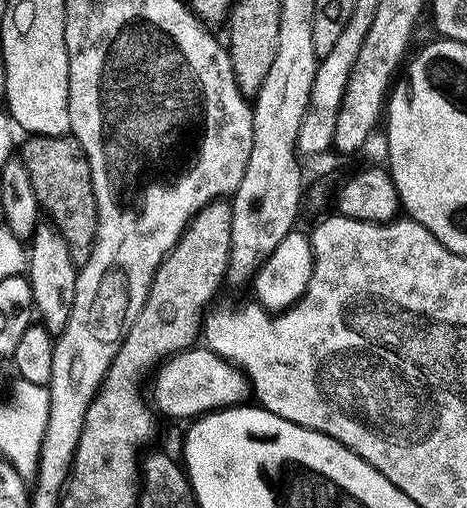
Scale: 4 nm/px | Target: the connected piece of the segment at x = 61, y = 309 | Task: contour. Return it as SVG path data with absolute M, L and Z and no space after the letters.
M45 223L31 238L31 252L27 277L33 288L33 302L46 327L55 334L62 332L70 319L71 307L75 301L75 283L79 272L78 262L73 262L74 250L60 230Z

